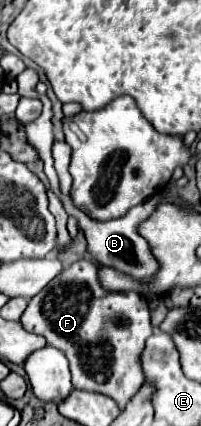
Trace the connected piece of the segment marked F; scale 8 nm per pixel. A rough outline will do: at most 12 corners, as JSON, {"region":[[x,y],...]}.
{"region":[[87,259],[21,323],[65,353],[75,389],[125,409],[145,381],[147,299]]}

